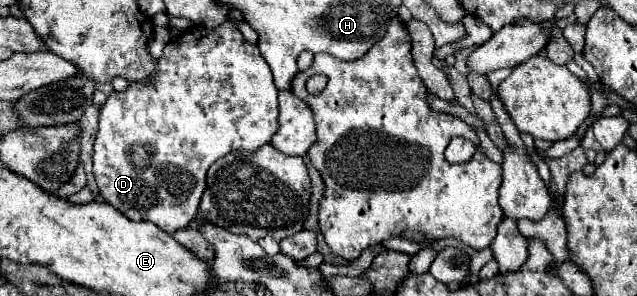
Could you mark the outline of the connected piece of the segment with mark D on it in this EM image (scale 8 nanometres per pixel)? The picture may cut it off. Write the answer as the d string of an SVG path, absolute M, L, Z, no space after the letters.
M224 22L216 28L204 28L204 26L194 26L192 30L180 34L178 38L174 38L170 44L164 46L162 56L158 58L158 72L156 72L156 80L152 84L130 84L126 92L118 94L112 92L104 104L104 108L100 110L100 118L98 118L98 134L96 134L96 142L94 142L94 154L92 154L92 164L94 164L94 178L98 178L98 192L102 194L102 198L116 206L124 216L128 216L130 220L148 220L152 224L156 224L160 230L174 234L178 228L188 226L198 212L200 206L200 198L202 192L206 188L206 172L208 168L222 156L226 156L232 150L244 148L244 150L256 150L262 144L268 144L274 130L278 128L278 88L274 86L272 80L272 70L270 66L264 62L258 46L248 44L242 36L242 32L236 28L236 24L232 22Z

